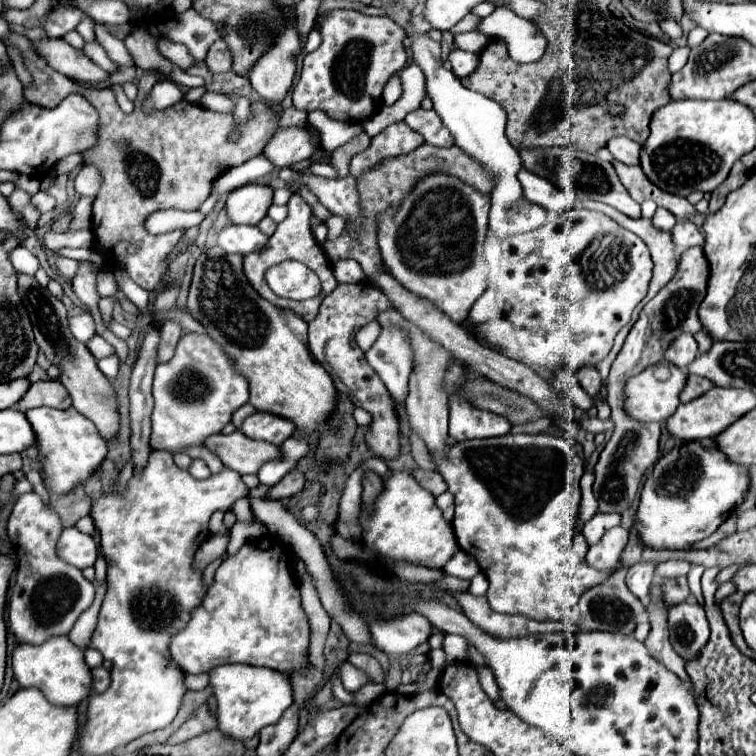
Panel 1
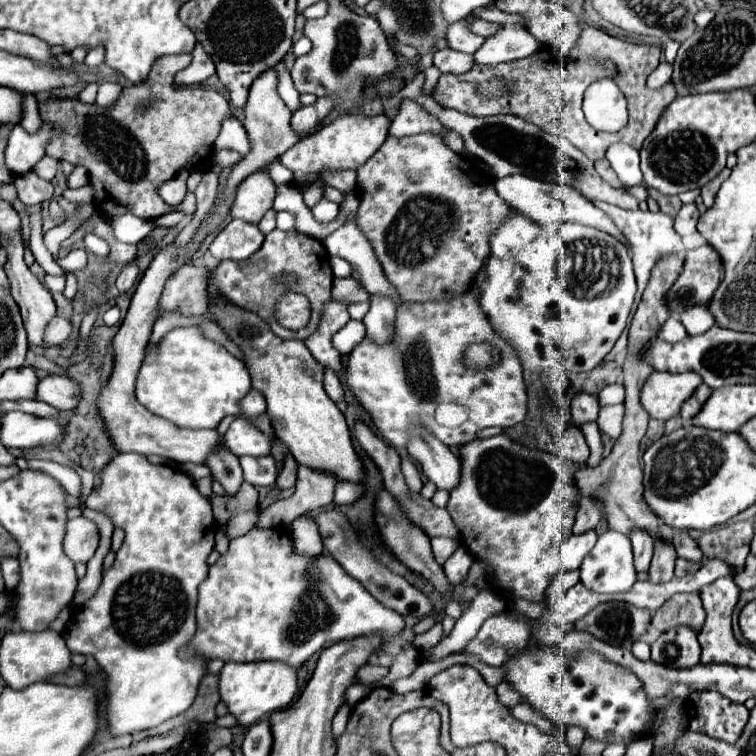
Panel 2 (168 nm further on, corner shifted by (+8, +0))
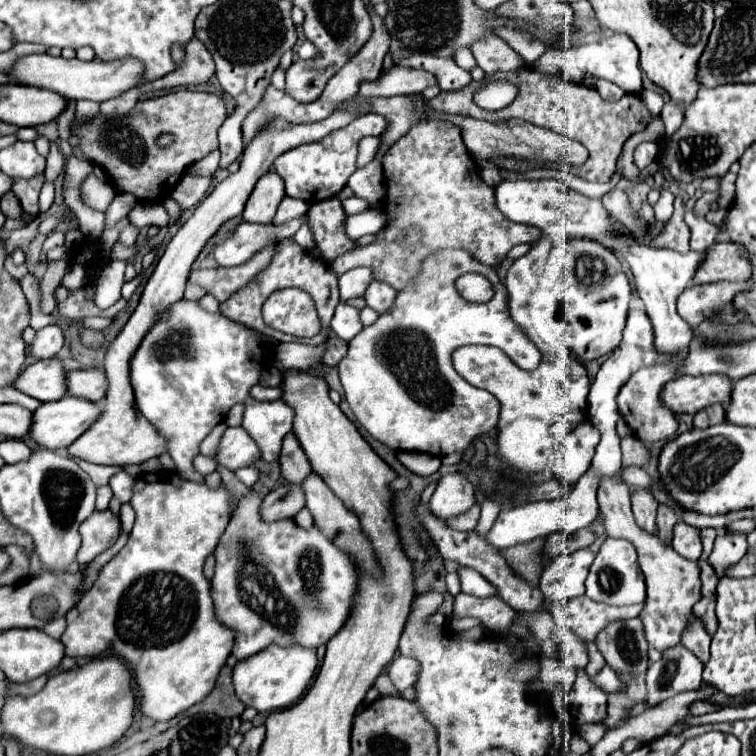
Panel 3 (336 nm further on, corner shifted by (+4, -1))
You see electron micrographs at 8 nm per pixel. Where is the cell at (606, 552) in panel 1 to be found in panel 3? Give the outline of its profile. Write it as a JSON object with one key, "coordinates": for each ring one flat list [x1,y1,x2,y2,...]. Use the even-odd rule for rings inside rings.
{"coordinates":[[607,537,589,569,589,577,585,581,587,597,605,605,635,605,645,601,645,581,643,571,637,563,637,551,631,541]]}

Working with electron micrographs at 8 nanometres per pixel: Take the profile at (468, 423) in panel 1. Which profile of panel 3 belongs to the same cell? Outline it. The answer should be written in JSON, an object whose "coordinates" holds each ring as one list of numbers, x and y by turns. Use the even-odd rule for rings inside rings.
{"coordinates":[[439,251,421,265,419,277,403,291,399,291,391,313,381,315,371,327,365,327,349,341,349,351,337,365,345,399,359,419,359,423,383,445,395,451,415,450,435,457,463,453,473,437,483,435,499,423,499,401,483,389,469,385,451,363,451,353,461,345,491,345,505,351,511,361,519,361,521,369,535,369,541,361,539,349,523,335,507,311,507,289,499,281,493,267,479,265,463,251],[465,273,485,275,493,285,493,299,487,303,465,301,455,289,455,279]]}

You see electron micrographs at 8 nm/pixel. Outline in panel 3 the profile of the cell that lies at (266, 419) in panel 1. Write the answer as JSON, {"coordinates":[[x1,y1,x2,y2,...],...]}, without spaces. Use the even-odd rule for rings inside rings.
{"coordinates":[[229,427,221,437,217,463,237,471,245,465,253,465,261,459,261,451,251,435,243,427]]}

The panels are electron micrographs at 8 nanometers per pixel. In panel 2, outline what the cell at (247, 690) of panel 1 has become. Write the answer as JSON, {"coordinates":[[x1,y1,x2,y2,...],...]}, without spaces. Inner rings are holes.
{"coordinates":[[263,660,263,664,225,664,219,674,219,694,241,726,251,726,263,716,287,708,297,694,297,672,279,660]]}

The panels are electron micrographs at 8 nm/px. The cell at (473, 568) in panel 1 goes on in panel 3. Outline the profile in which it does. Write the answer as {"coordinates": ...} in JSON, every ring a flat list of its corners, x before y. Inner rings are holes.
{"coordinates":[[459,567,459,581,461,581,461,591,475,595,475,597,489,597,495,595,493,585,489,585,475,569,469,567]]}

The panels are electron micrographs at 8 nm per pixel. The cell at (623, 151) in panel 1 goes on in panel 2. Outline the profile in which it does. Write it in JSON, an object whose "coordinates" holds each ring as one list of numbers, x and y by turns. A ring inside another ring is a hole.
{"coordinates":[[613,144,607,150,607,160,611,162,613,170,617,172,617,176,621,178,623,184,635,186,643,180,641,170,639,170,639,150,631,148,629,144]]}

